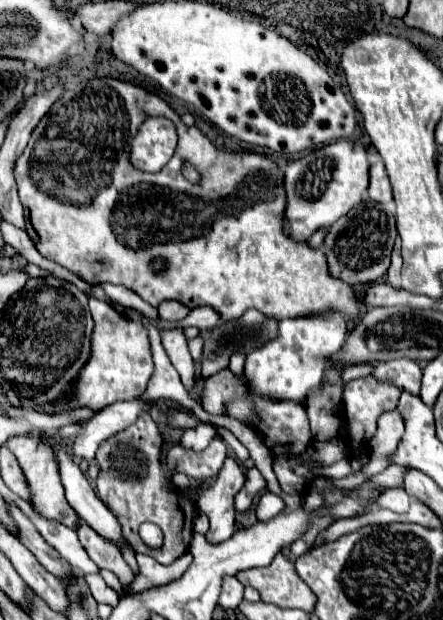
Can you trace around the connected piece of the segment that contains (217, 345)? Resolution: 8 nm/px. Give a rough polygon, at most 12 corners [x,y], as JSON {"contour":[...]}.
{"contour":[[255,309],[205,335],[201,377],[249,355],[277,335],[277,321]]}

